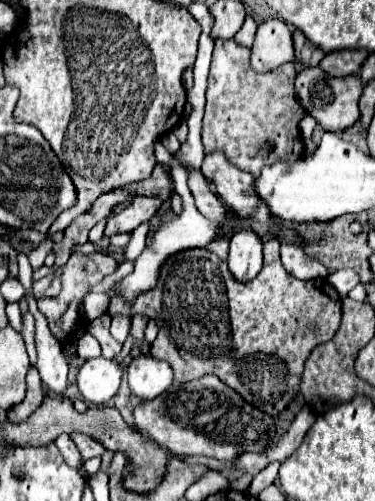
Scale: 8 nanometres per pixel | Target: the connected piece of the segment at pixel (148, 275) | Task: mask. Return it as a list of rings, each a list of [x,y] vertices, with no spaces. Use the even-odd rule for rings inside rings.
[[[160,140],[156,141],[154,147],[154,155],[157,158],[157,162],[160,164],[168,164],[171,168],[175,191],[180,195],[183,201],[182,213],[176,215],[176,217],[170,219],[170,221],[164,221],[164,223],[156,229],[156,233],[152,235],[152,243],[150,243],[150,245],[142,251],[142,255],[134,261],[133,273],[129,274],[109,291],[109,296],[112,297],[116,294],[120,294],[124,296],[128,303],[132,303],[141,292],[148,291],[156,286],[162,265],[164,265],[172,255],[176,255],[176,253],[180,253],[180,251],[186,251],[186,249],[206,247],[208,243],[212,243],[212,241],[216,241],[220,235],[224,235],[230,227],[234,227],[236,217],[238,217],[238,213],[234,213],[230,207],[226,207],[226,219],[224,219],[222,223],[210,221],[210,219],[206,219],[204,215],[200,215],[200,213],[196,211],[195,201],[192,195],[190,195],[190,189],[188,189],[187,171],[174,161],[172,154],[167,151]],[[198,241],[206,241],[206,243],[198,243]]]

